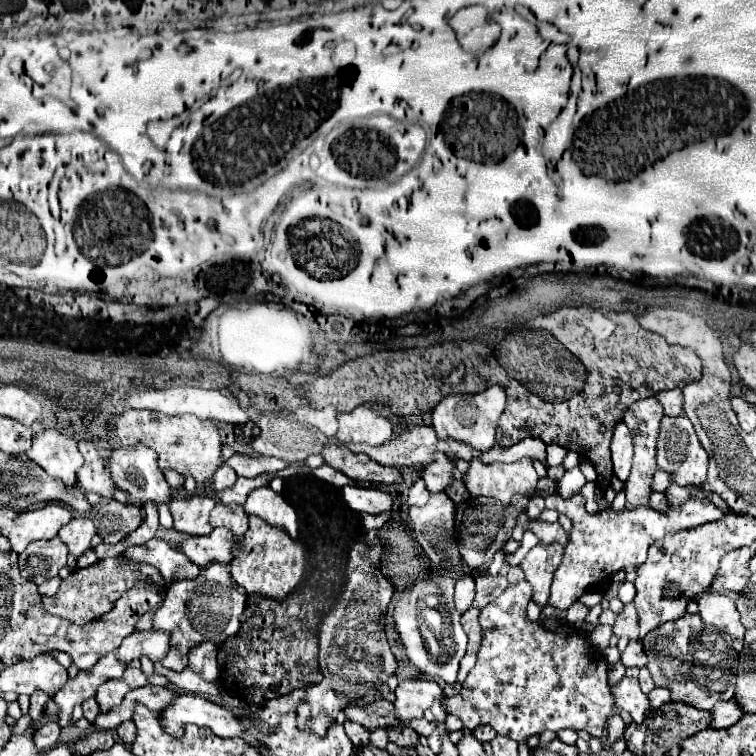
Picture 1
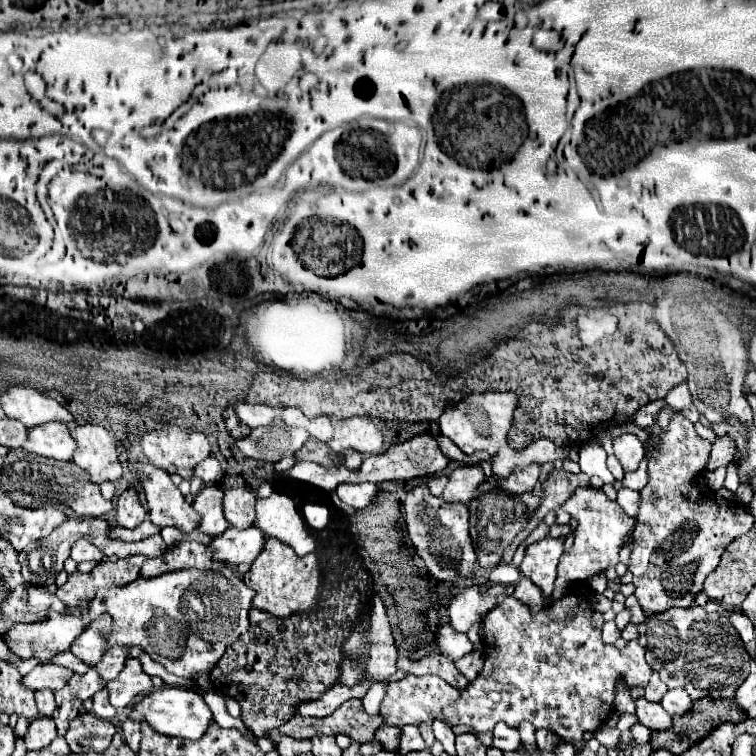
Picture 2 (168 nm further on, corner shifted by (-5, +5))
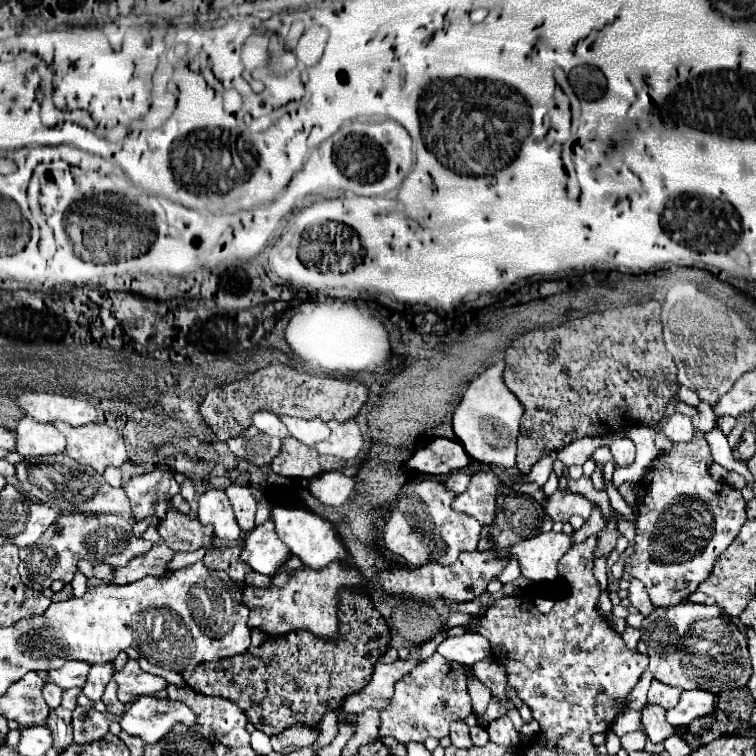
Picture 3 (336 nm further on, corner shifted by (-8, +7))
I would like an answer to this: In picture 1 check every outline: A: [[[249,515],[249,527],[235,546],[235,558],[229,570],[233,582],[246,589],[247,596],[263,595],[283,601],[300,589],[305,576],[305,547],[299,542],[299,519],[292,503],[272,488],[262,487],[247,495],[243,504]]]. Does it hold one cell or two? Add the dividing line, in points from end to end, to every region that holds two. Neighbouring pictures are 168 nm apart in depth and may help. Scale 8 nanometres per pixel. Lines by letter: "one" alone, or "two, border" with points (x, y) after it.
A: two, border (249, 516), (254, 515), (261, 518), (269, 526), (281, 529), (294, 541), (298, 540)

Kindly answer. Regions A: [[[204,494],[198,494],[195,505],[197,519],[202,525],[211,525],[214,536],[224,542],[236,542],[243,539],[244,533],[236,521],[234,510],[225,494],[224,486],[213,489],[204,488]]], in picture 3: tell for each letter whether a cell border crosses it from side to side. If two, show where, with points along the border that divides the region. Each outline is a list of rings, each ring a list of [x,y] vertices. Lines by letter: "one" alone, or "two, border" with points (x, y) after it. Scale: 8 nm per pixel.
A: one

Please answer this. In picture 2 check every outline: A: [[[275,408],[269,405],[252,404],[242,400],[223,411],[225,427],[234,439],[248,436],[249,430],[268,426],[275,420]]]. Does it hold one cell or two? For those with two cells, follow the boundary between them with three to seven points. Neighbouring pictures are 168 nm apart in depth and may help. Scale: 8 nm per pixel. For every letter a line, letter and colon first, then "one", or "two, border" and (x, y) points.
A: two, border (234, 405), (233, 410), (235, 414), (248, 430)

